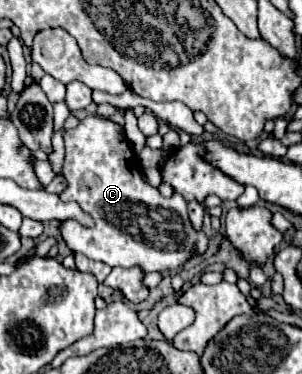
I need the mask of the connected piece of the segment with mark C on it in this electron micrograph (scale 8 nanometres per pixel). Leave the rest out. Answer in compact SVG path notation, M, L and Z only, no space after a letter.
M88 115L76 129L66 131L64 141L66 155L62 175L68 181L68 189L60 199L76 201L96 221L94 227L84 227L78 221L60 223L62 237L74 253L82 253L110 267L140 267L144 273L174 271L180 269L192 253L206 253L208 237L204 231L192 227L186 199L178 193L164 197L142 179L140 165L124 135L124 127L110 119Z

